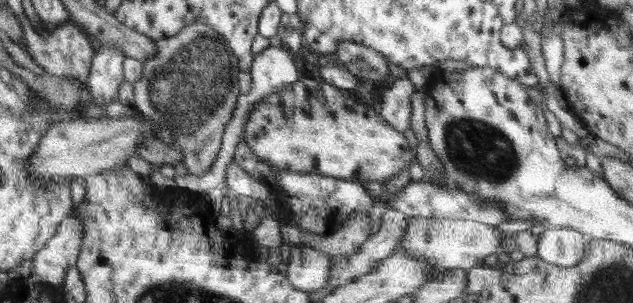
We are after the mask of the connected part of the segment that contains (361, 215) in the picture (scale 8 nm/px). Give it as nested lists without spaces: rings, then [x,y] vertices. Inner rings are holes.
[[[364,210],[352,212],[342,224],[342,229],[332,234],[332,239],[312,237],[308,246],[332,257],[350,257],[360,252],[362,243],[370,236],[370,216]]]

